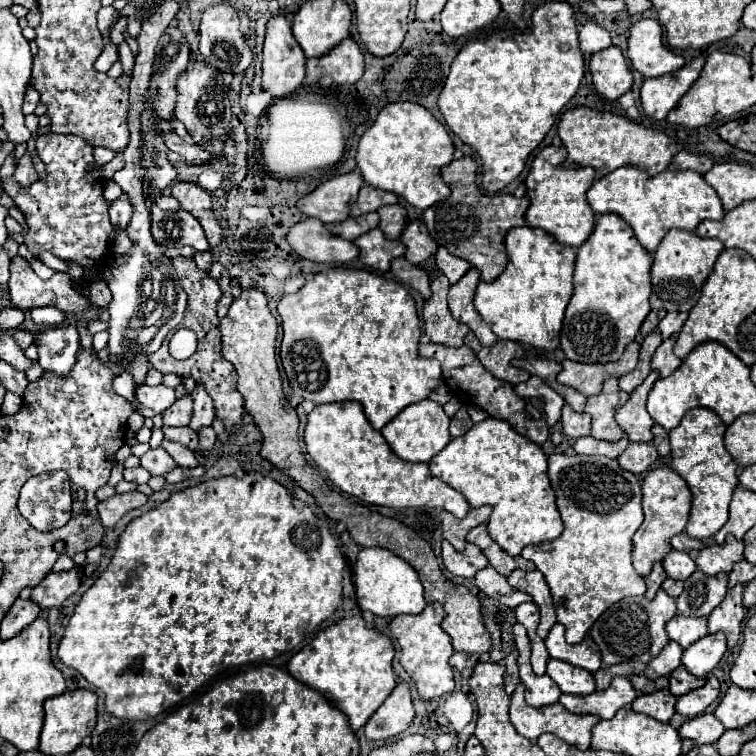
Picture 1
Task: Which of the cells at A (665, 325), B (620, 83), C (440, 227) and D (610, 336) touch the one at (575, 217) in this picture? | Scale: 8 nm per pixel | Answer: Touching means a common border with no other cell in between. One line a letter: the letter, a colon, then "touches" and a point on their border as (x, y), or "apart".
A: apart
B: apart
C: touches (527, 208)
D: touches (591, 232)

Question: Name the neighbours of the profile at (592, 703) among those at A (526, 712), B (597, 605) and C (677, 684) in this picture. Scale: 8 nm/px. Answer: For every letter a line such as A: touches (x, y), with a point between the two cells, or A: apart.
A: touches (577, 712)
B: apart
C: apart

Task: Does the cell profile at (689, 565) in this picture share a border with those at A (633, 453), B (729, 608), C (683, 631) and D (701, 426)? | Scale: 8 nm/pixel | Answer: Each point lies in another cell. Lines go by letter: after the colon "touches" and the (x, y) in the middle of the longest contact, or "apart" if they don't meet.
A: apart
B: apart
C: apart
D: apart

